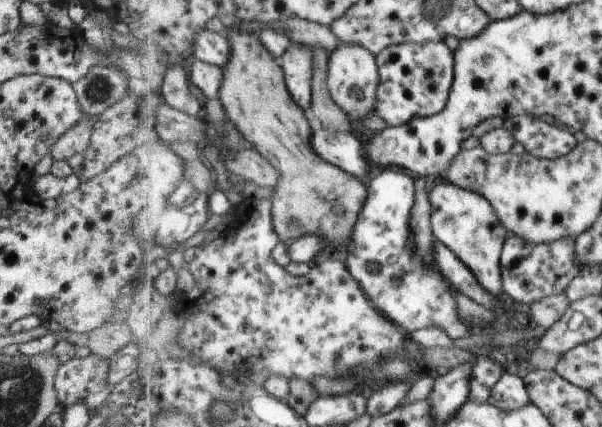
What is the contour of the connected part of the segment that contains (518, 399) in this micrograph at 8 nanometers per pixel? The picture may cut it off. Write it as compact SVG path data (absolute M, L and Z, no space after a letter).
M504 373L492 389L489 402L507 411L533 404L521 373L517 375Z

